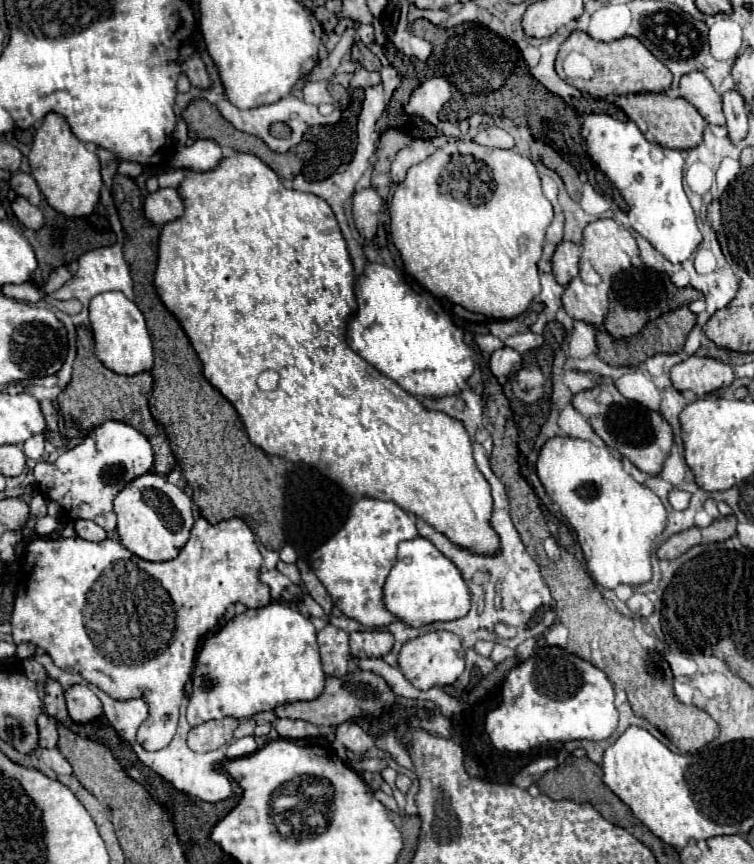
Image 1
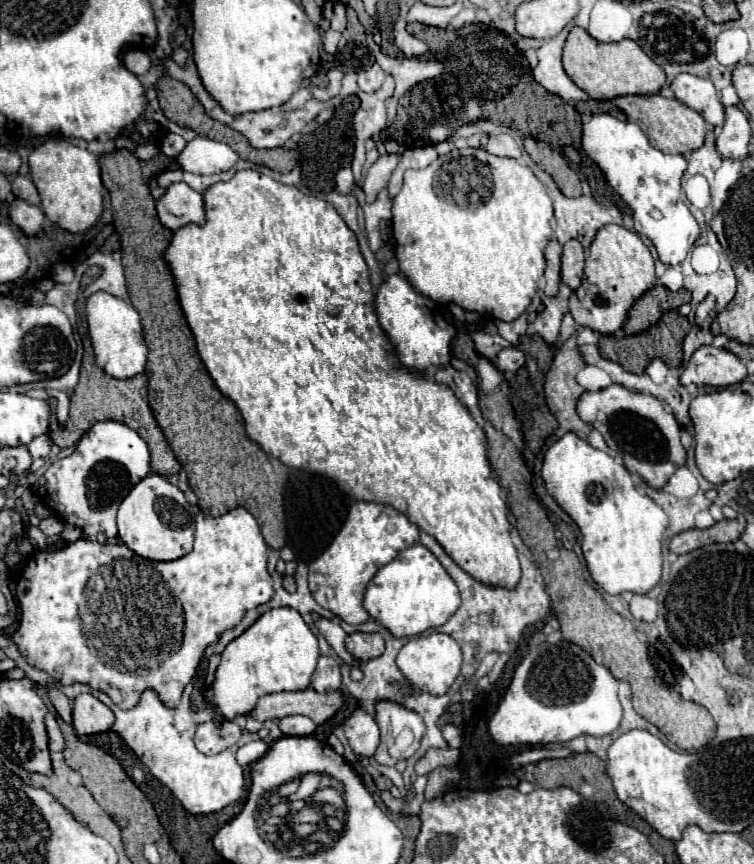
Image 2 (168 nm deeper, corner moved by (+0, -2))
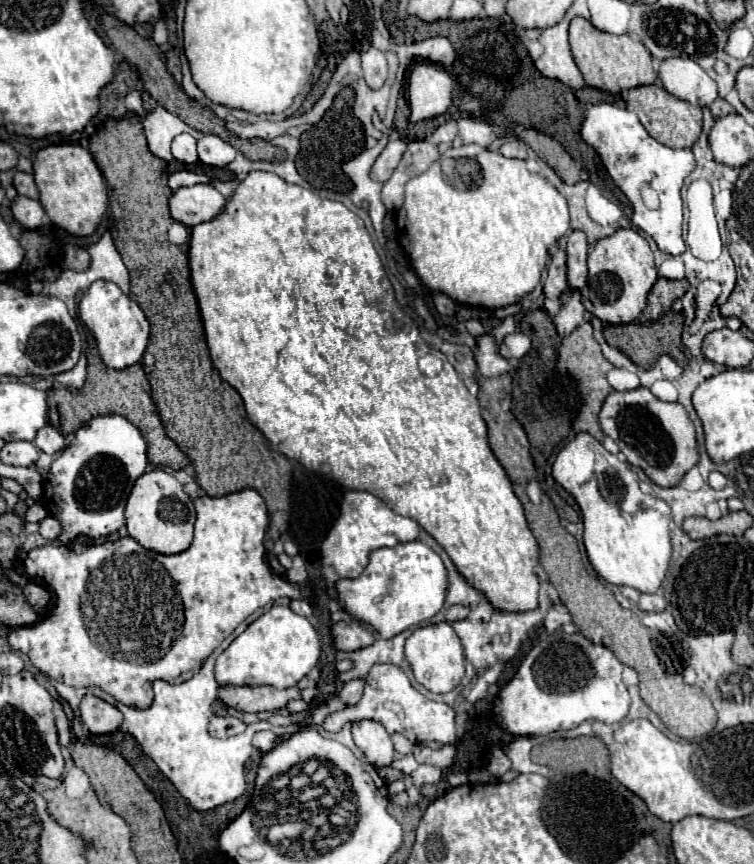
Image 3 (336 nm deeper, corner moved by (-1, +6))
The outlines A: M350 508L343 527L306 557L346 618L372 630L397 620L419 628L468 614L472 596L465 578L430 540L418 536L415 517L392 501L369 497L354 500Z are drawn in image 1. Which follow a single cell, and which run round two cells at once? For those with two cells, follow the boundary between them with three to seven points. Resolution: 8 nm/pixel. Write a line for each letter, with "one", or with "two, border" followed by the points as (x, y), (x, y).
A: two, border (417, 536), (404, 539), (397, 545), (395, 561), (382, 587), (384, 605), (398, 619)

